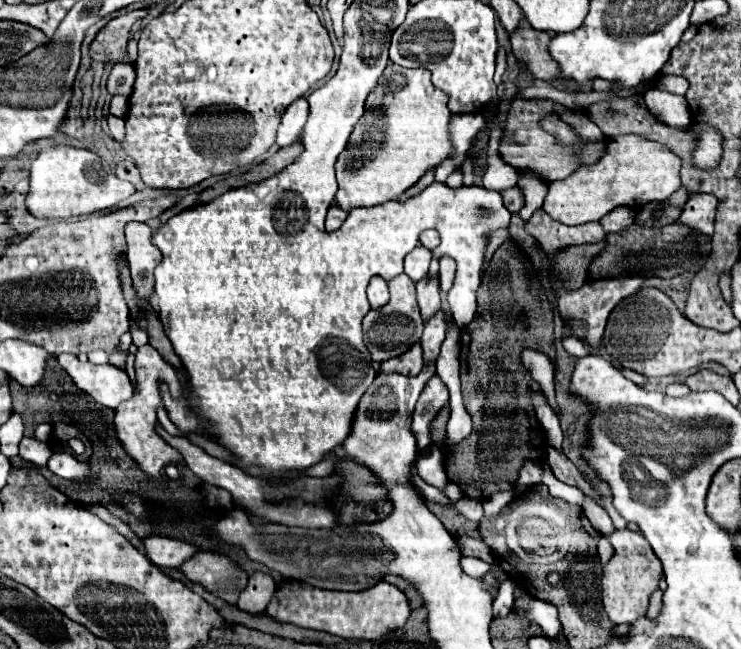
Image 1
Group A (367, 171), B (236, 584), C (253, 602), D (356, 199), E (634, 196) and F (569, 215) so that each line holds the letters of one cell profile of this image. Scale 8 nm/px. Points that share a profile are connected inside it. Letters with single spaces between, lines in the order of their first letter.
A D
B
C
E F

